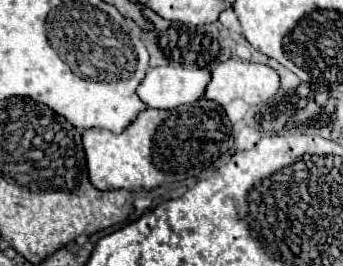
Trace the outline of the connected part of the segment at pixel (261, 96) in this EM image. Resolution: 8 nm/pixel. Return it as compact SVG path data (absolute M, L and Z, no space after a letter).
M230 59L230 61L224 61L224 63L220 63L220 65L216 65L212 69L212 79L210 79L210 85L206 85L204 99L222 105L226 116L232 123L234 145L228 151L229 154L233 155L234 152L239 152L236 149L236 135L244 127L248 127L246 121L244 121L244 117L250 111L250 107L268 101L270 97L274 97L278 93L278 89L280 89L280 77L278 77L278 73L272 67L262 65L262 63L248 63L248 61Z

